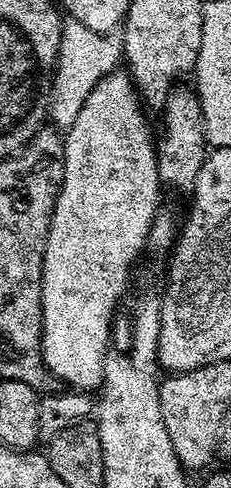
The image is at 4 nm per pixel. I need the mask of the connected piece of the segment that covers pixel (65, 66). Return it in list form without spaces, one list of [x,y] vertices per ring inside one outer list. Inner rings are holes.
[[[72,20],[66,21],[62,25],[57,69],[53,71],[51,91],[53,101],[51,122],[58,131],[69,131],[71,124],[75,124],[76,118],[79,117],[79,108],[83,108],[87,96],[91,96],[95,84],[99,84],[99,80],[103,80],[103,76],[112,74],[114,70],[118,69],[123,54],[119,49],[118,39],[117,42],[115,39],[116,37],[113,36],[93,32],[91,28]]]

